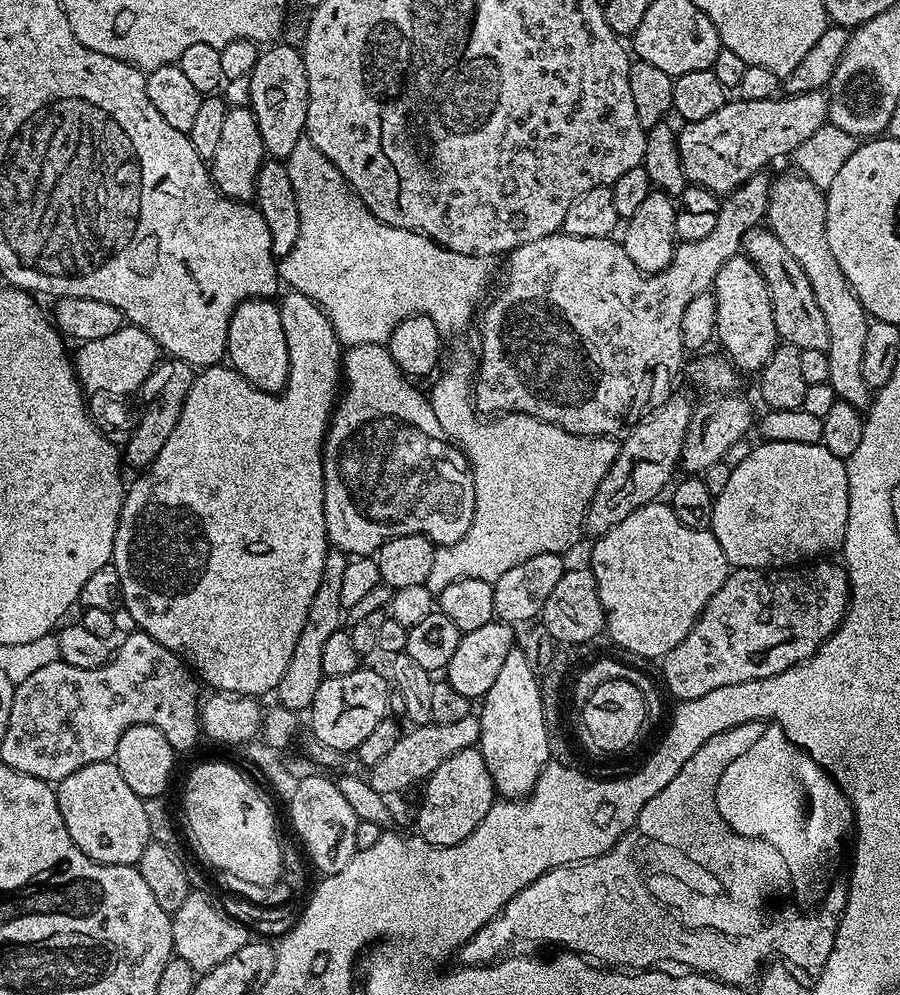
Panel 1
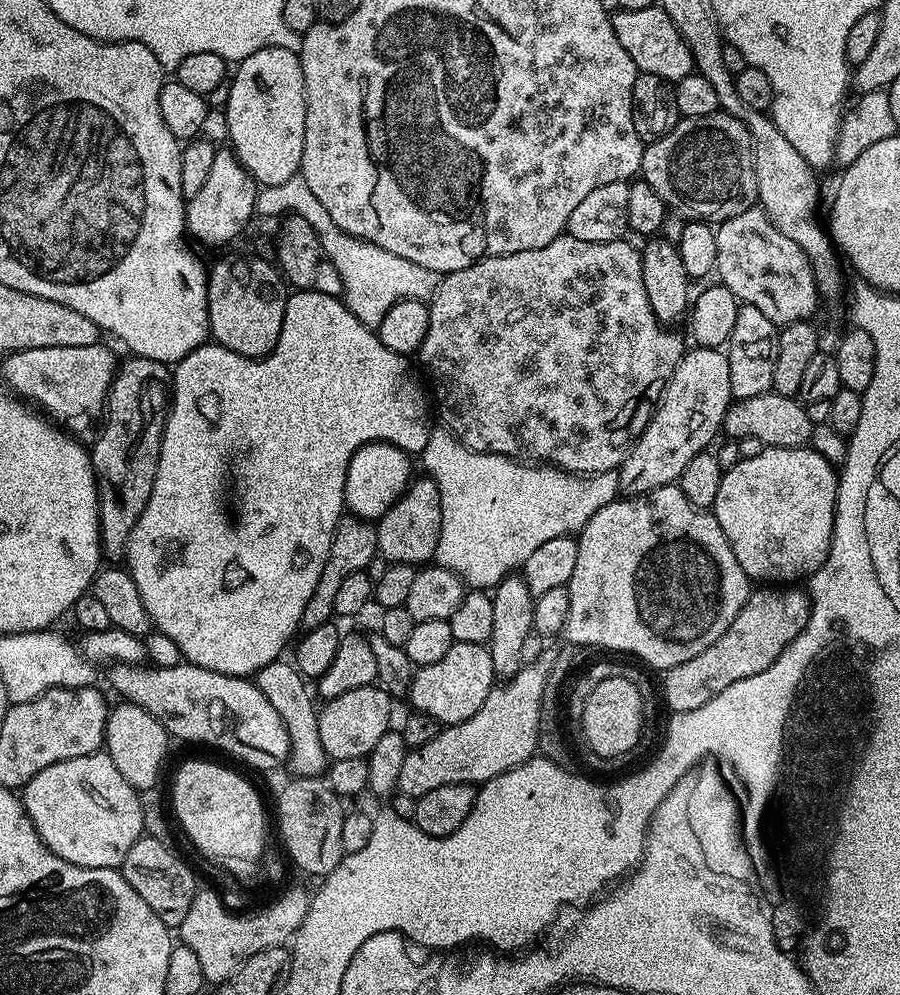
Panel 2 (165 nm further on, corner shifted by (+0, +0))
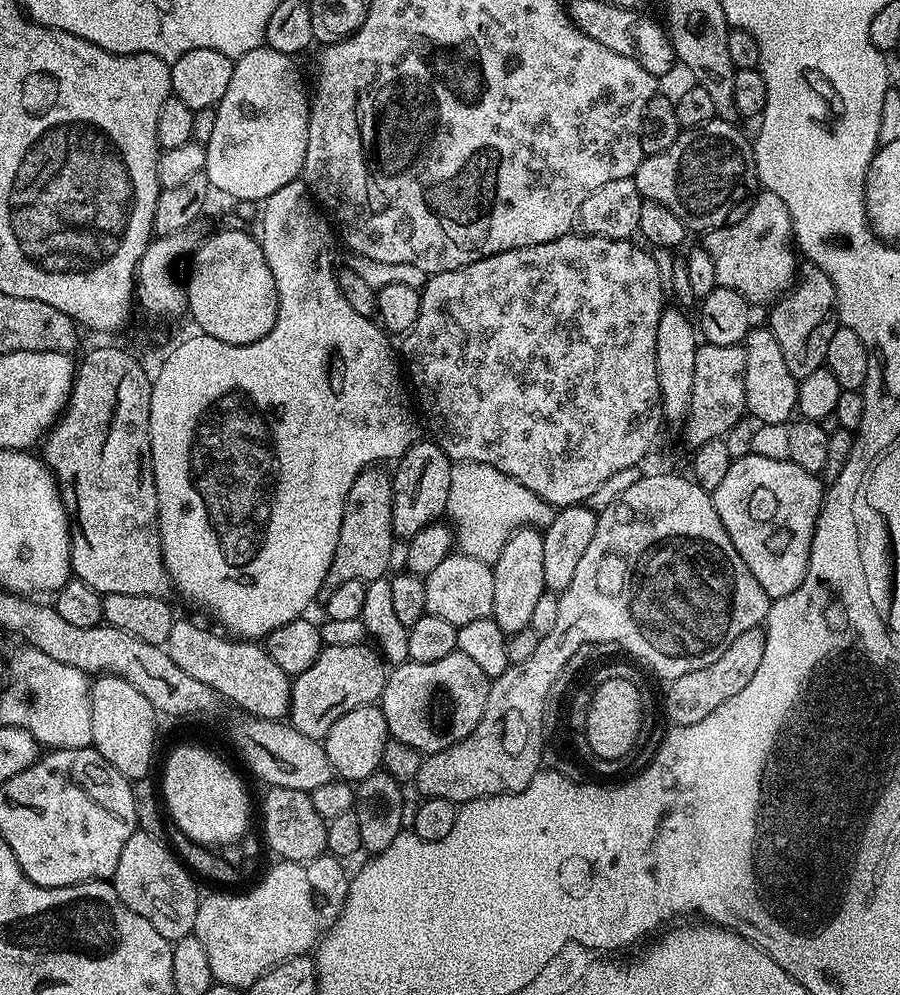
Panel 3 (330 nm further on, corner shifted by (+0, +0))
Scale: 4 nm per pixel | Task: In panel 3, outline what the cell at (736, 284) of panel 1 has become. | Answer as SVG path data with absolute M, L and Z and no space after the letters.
M753 326L748 329L742 341L746 354L746 412L753 421L760 424L785 424L793 419L796 412L796 385L794 374L782 358L782 346L774 338L772 329L767 326Z

